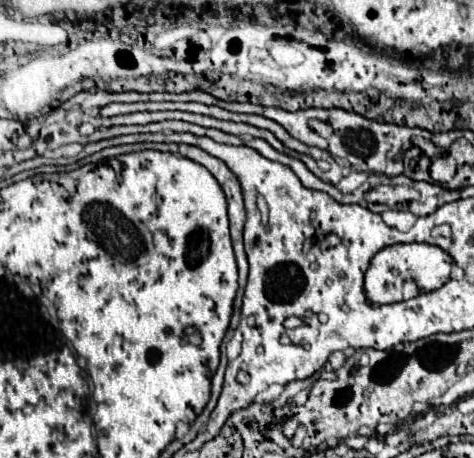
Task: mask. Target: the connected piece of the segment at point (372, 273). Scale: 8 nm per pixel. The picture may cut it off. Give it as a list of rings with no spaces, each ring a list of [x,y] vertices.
[[[393,244],[377,252],[365,272],[365,296],[369,304],[395,304],[421,292],[441,288],[449,280],[453,260],[447,252],[431,244]]]

